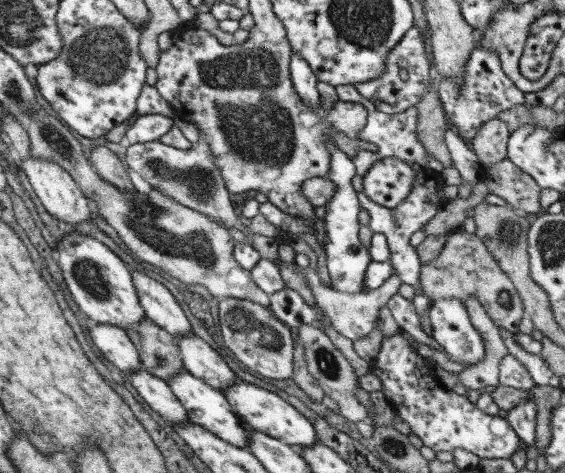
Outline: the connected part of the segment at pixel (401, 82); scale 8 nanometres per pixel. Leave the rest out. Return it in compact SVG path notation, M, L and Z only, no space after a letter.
M413 26L400 42L387 54L386 72L372 80L372 82L364 82L364 84L356 84L356 90L364 95L364 98L372 101L380 112L386 114L396 114L404 112L407 108L415 106L421 99L421 96L427 91L430 85L430 69L432 61L426 59L426 51L424 51L424 40L419 27Z

